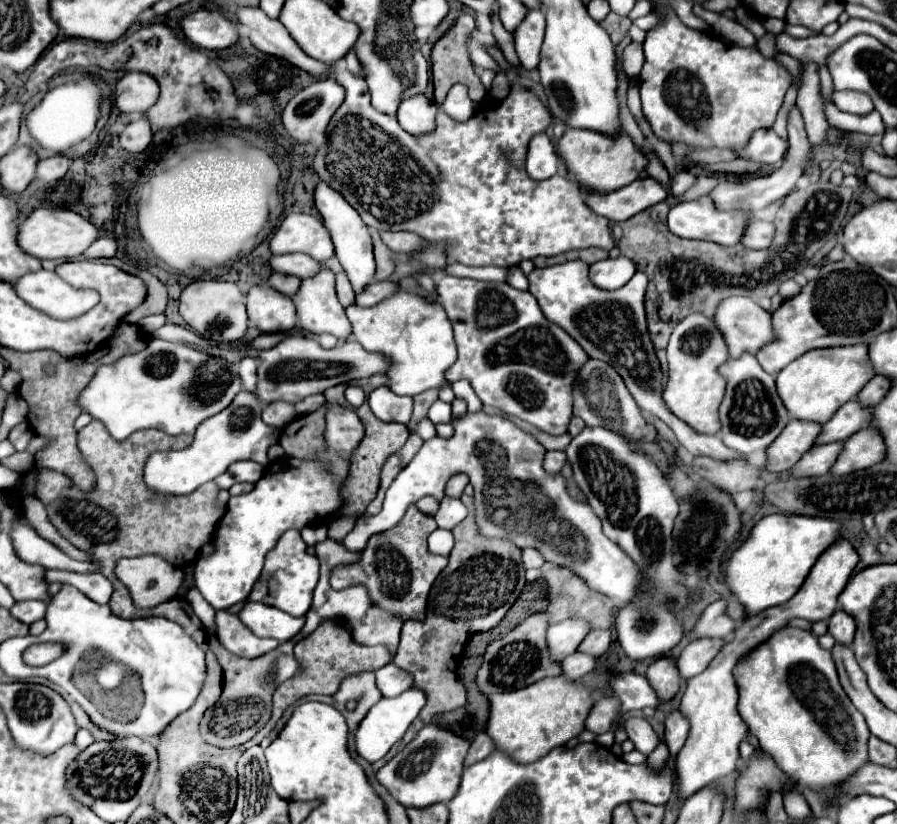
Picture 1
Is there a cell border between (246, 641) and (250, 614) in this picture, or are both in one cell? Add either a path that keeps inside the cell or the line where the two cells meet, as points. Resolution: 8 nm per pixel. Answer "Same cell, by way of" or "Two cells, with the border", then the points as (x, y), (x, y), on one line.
Two cells, with the border (238, 614), (240, 620), (244, 623), (244, 626), (246, 626), (246, 628), (249, 628), (257, 637), (273, 638), (279, 640), (280, 644)

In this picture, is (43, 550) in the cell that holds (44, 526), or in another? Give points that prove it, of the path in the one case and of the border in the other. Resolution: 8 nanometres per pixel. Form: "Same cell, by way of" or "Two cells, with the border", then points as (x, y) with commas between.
Two cells, with the border (31, 525), (42, 538), (54, 543), (69, 557), (84, 562), (93, 561)

